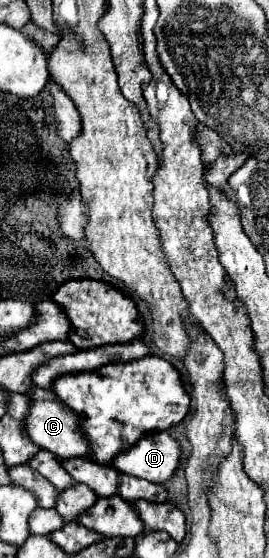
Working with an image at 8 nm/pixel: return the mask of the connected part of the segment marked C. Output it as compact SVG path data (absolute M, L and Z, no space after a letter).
M33 389L31 395L33 403L25 421L25 429L29 433L29 437L43 449L55 453L61 459L73 459L73 457L91 457L91 447L79 427L79 415L67 407L51 389Z

